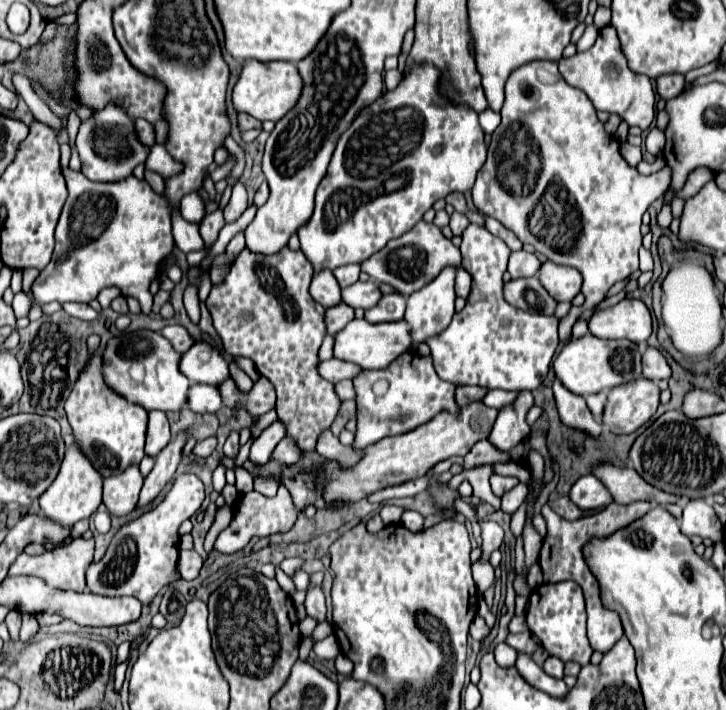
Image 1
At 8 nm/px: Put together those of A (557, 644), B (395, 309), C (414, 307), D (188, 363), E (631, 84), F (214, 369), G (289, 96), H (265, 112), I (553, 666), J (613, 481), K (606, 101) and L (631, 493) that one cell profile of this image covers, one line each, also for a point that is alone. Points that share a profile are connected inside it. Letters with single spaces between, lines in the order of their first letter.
A
B
C
D F
E K
G H
I
J L

